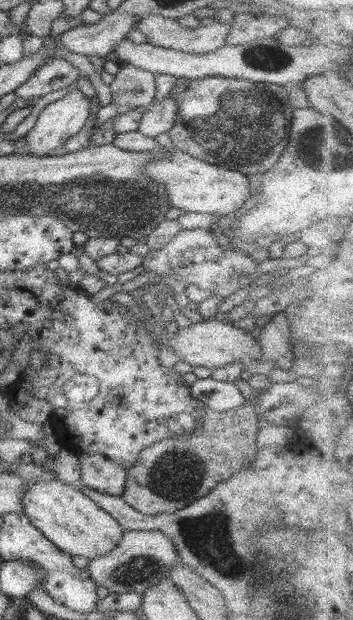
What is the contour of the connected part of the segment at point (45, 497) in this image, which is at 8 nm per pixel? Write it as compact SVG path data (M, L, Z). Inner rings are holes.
M55 478L47 482L29 483L26 488L23 496L24 514L59 550L91 560L113 551L121 542L124 529L117 520L76 486L65 485Z

